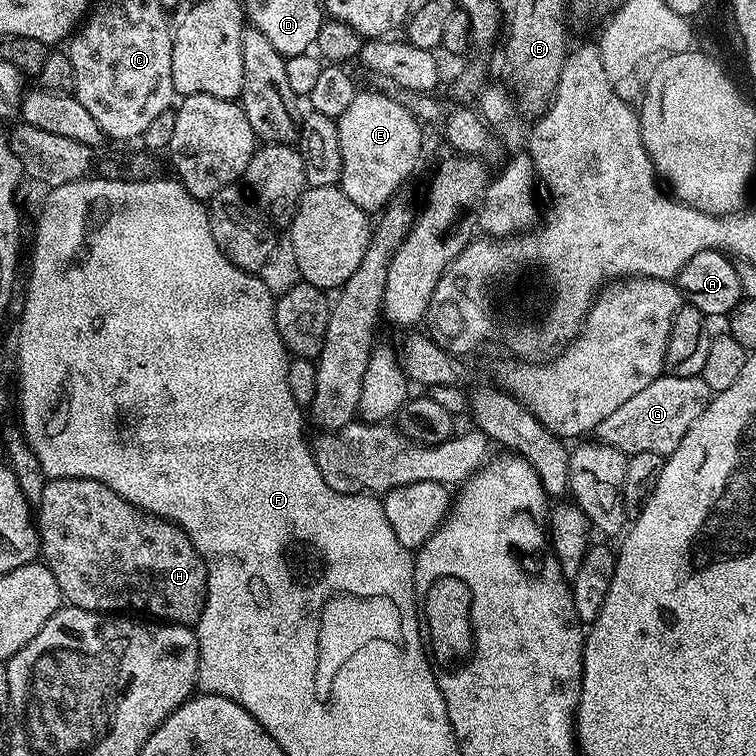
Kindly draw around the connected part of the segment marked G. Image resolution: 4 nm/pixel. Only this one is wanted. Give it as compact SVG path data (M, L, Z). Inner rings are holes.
M661 374L657 380L650 382L650 386L646 386L646 390L641 390L623 406L618 406L610 418L602 418L594 433L595 439L628 456L658 454L667 458L676 449L678 442L686 438L686 430L694 426L698 414L706 410L713 395L699 376L678 378Z

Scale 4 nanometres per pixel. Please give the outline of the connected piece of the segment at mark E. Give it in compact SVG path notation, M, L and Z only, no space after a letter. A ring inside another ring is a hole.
M357 91L346 114L336 121L342 146L342 174L338 187L364 212L376 214L397 195L420 160L422 125L405 103L380 92Z

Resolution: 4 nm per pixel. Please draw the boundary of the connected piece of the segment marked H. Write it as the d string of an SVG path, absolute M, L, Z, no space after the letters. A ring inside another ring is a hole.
M48 480L42 490L42 500L38 511L35 513L34 524L38 529L40 537L43 563L47 564L48 569L54 574L54 578L60 587L61 597L71 607L81 608L87 612L103 612L105 614L124 614L127 612L140 614L136 612L145 612L146 615L153 616L151 618L153 621L165 624L186 624L192 626L199 620L204 609L204 601L209 599L208 571L198 554L198 550L194 550L188 535L172 521L164 520L160 516L151 516L150 513L143 512L142 509L134 507L130 502L126 502L126 498L114 494L114 490L102 486L102 482L94 482L93 480Z

